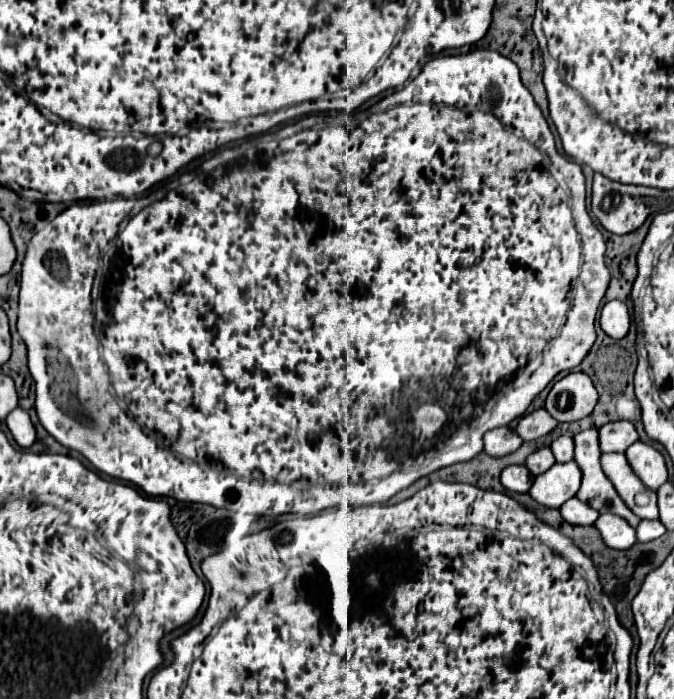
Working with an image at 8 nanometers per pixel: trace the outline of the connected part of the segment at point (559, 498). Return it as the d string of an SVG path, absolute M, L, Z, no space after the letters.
M575 462L553 464L547 472L535 476L533 486L529 488L529 496L545 508L559 508L577 494L579 482L581 470Z

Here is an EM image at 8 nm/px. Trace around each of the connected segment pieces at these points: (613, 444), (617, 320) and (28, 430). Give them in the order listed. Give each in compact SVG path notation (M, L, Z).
M609 422L597 430L599 446L603 452L625 452L627 446L639 440L637 430L631 422Z
M619 300L607 302L601 310L599 324L607 336L611 336L615 340L623 338L629 332L629 310L627 310L627 306Z
M15 408L7 418L7 428L9 432L13 434L15 442L21 446L21 448L29 448L33 442L35 442L35 428L31 424L31 418L25 410L21 408Z

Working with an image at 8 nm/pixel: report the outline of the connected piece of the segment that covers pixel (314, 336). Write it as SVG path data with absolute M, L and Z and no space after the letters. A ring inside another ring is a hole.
M475 50L475 52L469 52L469 54L459 54L459 56L441 56L441 58L433 58L433 60L429 60L429 62L427 62L427 64L425 64L425 66L423 66L423 68L421 68L421 72L419 72L419 76L415 76L415 78L413 78L413 80L411 80L411 82L409 82L409 84L407 84L407 86L405 86L405 88L401 88L401 90L397 90L397 92L393 92L393 94L389 94L389 96L385 96L385 98L383 98L383 100L379 100L379 102L377 102L377 104L373 104L373 106L369 106L369 108L365 108L365 110L357 110L357 112L353 112L353 114L345 114L345 112L337 112L337 116L335 116L335 118L333 118L333 122L331 122L331 124L329 124L329 126L325 126L325 128L321 128L321 130L313 130L313 126L315 126L315 124L317 124L317 120L323 120L323 116L305 116L305 118L303 118L303 120L301 120L301 128L299 128L299 130L297 130L297 132L295 132L295 134L291 134L291 136L287 136L287 138L279 138L279 140L277 140L277 138L275 138L275 140L269 140L269 142L265 142L265 140L261 140L261 138L253 138L253 140L249 140L249 142L245 142L245 144L241 144L241 146L237 146L237 148L241 148L241 150L243 150L243 152L239 152L239 156L235 156L235 158L233 158L233 160L229 160L229 162L223 162L223 164L219 164L219 166L217 166L217 168L213 168L213 170L207 170L207 172L205 172L205 170L201 170L201 172L197 172L197 174L193 174L193 176L181 176L181 178L177 178L177 180L175 180L175 182L167 182L167 184L163 184L163 186L159 186L159 188L157 188L157 190L153 190L153 192L151 192L151 194L149 194L149 196L145 196L145 198L137 198L137 200L123 200L123 198L117 198L117 200L109 200L109 202L93 202L93 204L73 204L73 206L69 206L69 208L65 208L65 210L63 210L63 212L61 212L61 214L57 214L57 218L53 218L53 220L51 220L51 222L49 222L49 224L47 224L47 226L45 226L45 228L43 228L43 230L39 230L39 232L37 232L37 234L35 234L35 236L33 236L33 238L31 238L31 242L29 242L29 246L27 246L27 252L25 252L25 260L23 260L23 270L21 270L21 292L19 292L19 302L18 302L18 304L19 304L19 311L18 311L18 312L19 312L19 313L18 313L18 318L17 318L17 332L19 332L19 336L21 336L21 338L23 338L23 342L25 342L25 346L27 346L27 360L29 360L29 370L31 370L31 376L33 376L33 380L35 380L35 386L37 386L37 390L35 390L35 394L37 394L37 398L35 398L35 410L37 410L37 416L39 416L39 422L41 422L41 426L43 426L43 428L45 428L45 430L47 430L47 432L49 432L49 434L51 434L51 436L53 436L53 438L55 438L55 440L57 440L57 442L61 442L61 444L63 444L63 446L67 446L67 448L69 448L69 450L77 450L77 452L79 452L79 454L83 454L83 456L85 456L85 458L87 458L87 460L89 460L89 462L91 462L91 464L93 464L93 466L95 466L95 468L97 468L97 470L99 470L99 472L103 472L103 474L107 474L107 476L111 476L111 478L119 478L119 480L125 480L125 482L131 482L131 484L135 484L135 486L139 486L139 488L141 488L141 490L143 490L143 492L145 492L145 494L149 494L149 496L171 496L171 498L175 498L175 500L183 500L183 502L201 502L201 504L211 504L211 506L215 506L215 508L227 508L227 510L239 510L239 508L241 508L241 506L245 506L245 508L247 508L247 512L249 512L249 514L257 514L257 516L261 516L261 514L269 514L269 516L279 516L279 514L285 514L285 512L293 512L293 514L317 514L317 512L321 512L321 510L325 510L325 508L331 508L331 506L337 506L337 504L339 504L339 502L341 502L341 494L339 494L339 486L337 486L337 484L339 484L339 482L345 482L345 480L359 480L359 482L361 482L361 484L363 484L363 504L375 504L375 502L385 502L385 500L389 500L389 498L391 498L391 496L393 496L393 494L397 494L397 492L399 492L399 490L403 490L403 488L407 488L407 486L409 486L409 484L413 484L413 482L415 482L415 480L417 480L417 478L421 478L421 476L427 476L427 474L431 474L431 472L433 472L433 470L439 470L439 468L443 468L443 466L451 466L451 464L457 464L457 462L467 462L467 460L471 460L471 458L473 458L473 456L477 456L477 454L479 454L479 452L481 452L481 450L483 450L483 442L481 442L481 438L483 438L483 434L485 434L485 432L487 432L487 430L493 430L493 428L497 428L497 426L507 426L507 424L509 424L509 422L511 422L511 420L515 420L515 418L517 418L517 416L521 416L521 414L523 414L523 412L525 412L525 410L527 410L527 406L529 406L529 404L531 404L531 400L533 400L533 398L535 398L535 396L537 396L537 394L539 394L539 392L541 392L541 390L543 390L543 388L545 388L545 386L547 386L547 384L549 384L549 382L551 382L551 380L553 380L553 378L555 378L555 376L557 376L557 374L559 374L559 372L563 372L563 370L569 370L569 368L575 368L575 366L577 366L577 364L581 364L581 360L583 360L583 358L585 358L585 356L587 356L587 352L589 352L589 350L591 350L591 346L593 346L593 342L595 342L595 338L597 338L597 334L595 334L595 326L593 326L593 324L595 324L595 314L597 314L597 308L599 308L599 302L601 302L601 298L603 298L603 296L605 296L605 290L607 290L607 286L609 286L609 278L611 278L611 276L609 276L609 270L607 270L607 266L605 266L605 260L603 260L603 254L605 254L605 240L603 240L603 236L601 236L601 232L599 232L599 230L597 230L597 226L595 226L595 224L593 224L593 222L591 222L591 218L589 218L589 214L587 214L587 210L585 210L585 176L583 176L583 173L582 173L582 169L581 169L581 168L579 168L579 166L577 166L577 164L575 164L575 162L569 162L569 160L565 160L565 158L563 158L563 156L559 156L559 154L557 154L557 150L555 150L555 140L553 140L553 134L551 134L551 130L549 130L549 124L547 124L547 120L545 120L545 118L543 118L543 114L541 114L541 110L539 110L539 106L537 106L537 104L535 104L535 100L533 100L533 96L531 96L531 94L529 94L529 90L527 90L527 88L525 88L525 86L523 86L523 84L521 84L521 78L519 78L519 68L517 68L517 66L515 66L515 64L513 64L513 62L511 62L511 60L509 60L509 58L505 58L505 56L501 56L501 54L499 54L499 52L493 52L493 50ZM551 166L555 166L555 168L557 168L557 170L559 170L559 172L561 172L561 174L563 174L563 178L565 178L565 186L563 186L563 184L561 184L561 182L557 182L557 178L555 178L555 176L553 176L553 172L551 172ZM123 218L129 218L129 222L127 222L127 226L125 226L125 230L123 230L123 232L117 232L117 230L119 230L119 224L121 224L121 222L123 222ZM103 250L105 250L105 252L109 252L109 262L107 262L107 264L105 264L105 276L107 276L107 286L105 286L105 288L107 288L107 290L105 290L105 304L107 304L107 318L109 318L109 322L107 322L107 328L105 328L105 330L103 330L103 334L105 334L105 338L103 338L103 360L101 360L101 358L99 358L99 350L97 350L97 336L95 336L95 330L93 330L93 312L91 312L91 286L93 286L93 278L95 278L95 270L97 270L97 260L99 260L99 256L101 256L101 252L103 252ZM107 380L109 380L109 382L111 382L111 384L113 384L113 388L115 388L115 394L117 394L117 398L119 398L119 400L123 400L123 402L125 402L125 404L127 404L127 410L129 410L129 412L131 412L131 414L135 414L135 416L137 416L137 406L141 406L141 402L143 402L143 392L145 392L145 390L147 390L147 384L153 384L153 390L147 390L147 392L145 392L145 402L143 402L143 412L141 412L141 416L137 416L137 418L129 418L129 414L127 414L127 410L123 410L123 408L121 408L121 406L119 406L119 404L117 404L117 400L115 400L115 398L113 398L113 396L111 396L111 392L109 392L109 382L107 382ZM133 422L139 422L139 428L133 428Z

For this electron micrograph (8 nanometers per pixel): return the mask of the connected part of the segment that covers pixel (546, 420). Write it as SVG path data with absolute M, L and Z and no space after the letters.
M539 408L531 414L525 414L517 422L517 434L523 440L537 440L545 434L549 434L557 426L557 420L549 418L549 412L545 408Z

